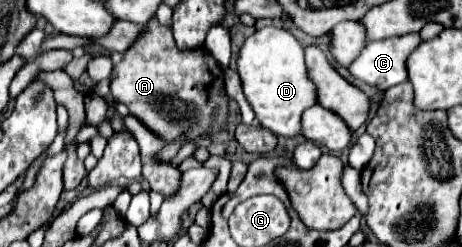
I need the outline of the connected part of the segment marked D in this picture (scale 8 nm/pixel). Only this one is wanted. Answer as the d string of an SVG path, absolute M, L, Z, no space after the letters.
M264 26L246 38L238 58L238 74L244 96L264 128L284 138L296 138L302 134L302 110L318 104L318 92L314 80L308 76L304 50L288 30Z

